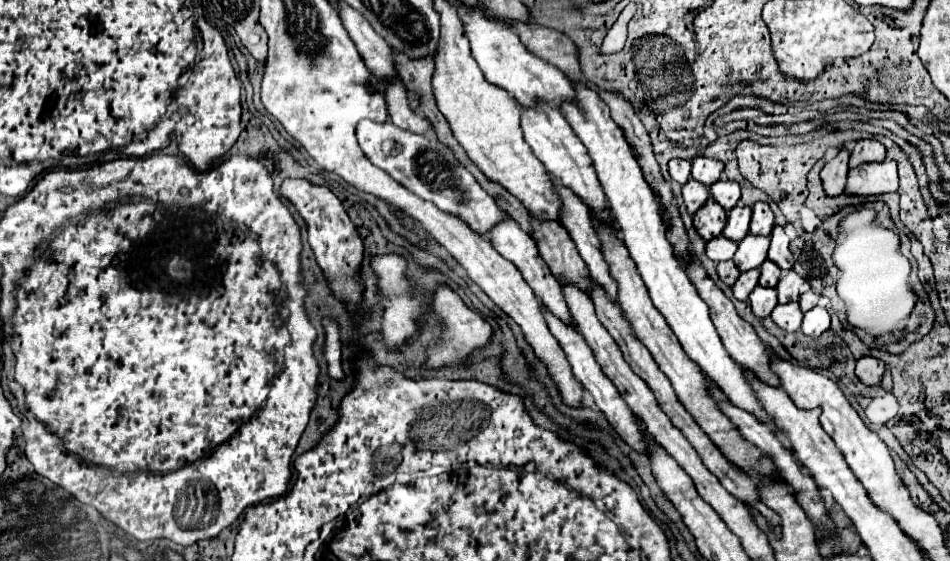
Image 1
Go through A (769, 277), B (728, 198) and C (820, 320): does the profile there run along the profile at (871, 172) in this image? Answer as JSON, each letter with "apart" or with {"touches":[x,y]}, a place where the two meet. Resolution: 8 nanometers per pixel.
{"A":"apart","B":"apart","C":"apart"}

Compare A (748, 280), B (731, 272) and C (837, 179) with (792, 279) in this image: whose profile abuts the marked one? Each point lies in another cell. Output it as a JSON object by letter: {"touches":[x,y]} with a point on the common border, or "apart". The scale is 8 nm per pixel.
{"A":"apart","B":"apart","C":"apart"}

